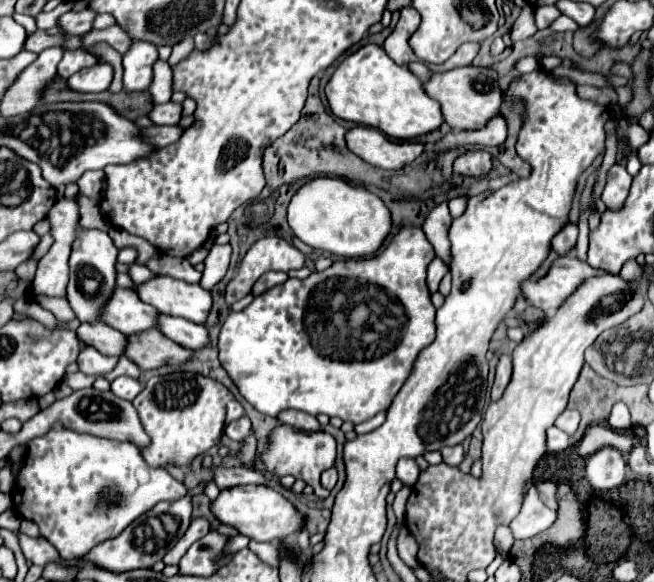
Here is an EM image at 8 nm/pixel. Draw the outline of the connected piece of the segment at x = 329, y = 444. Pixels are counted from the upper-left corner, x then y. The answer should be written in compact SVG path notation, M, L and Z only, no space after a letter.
M280 424L272 436L270 436L270 444L268 450L264 452L264 464L270 472L278 474L278 476L286 476L292 474L294 478L304 480L306 484L310 484L314 488L314 494L318 498L328 498L328 490L320 486L320 474L328 468L334 466L336 460L336 440L320 430L320 432L300 432L288 424Z

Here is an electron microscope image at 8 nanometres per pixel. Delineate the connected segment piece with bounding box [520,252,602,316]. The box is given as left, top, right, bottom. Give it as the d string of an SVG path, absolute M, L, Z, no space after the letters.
M572 252L566 256L558 256L552 262L546 276L538 280L532 280L532 278L524 280L520 284L520 292L532 306L552 316L566 300L566 296L572 294L574 288L580 286L580 282L584 282L584 278L596 276L596 274L602 274L602 272L596 272L586 262L580 262Z

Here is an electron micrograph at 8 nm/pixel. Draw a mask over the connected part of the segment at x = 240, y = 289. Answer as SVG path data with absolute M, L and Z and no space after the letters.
M262 238L252 244L252 248L242 258L236 276L226 286L226 302L232 306L236 300L244 298L254 282L268 270L294 270L304 266L306 256L282 238Z

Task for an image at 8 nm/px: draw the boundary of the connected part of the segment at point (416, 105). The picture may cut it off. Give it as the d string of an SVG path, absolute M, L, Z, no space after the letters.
M366 44L344 58L330 76L324 92L334 116L378 128L396 140L422 136L444 122L440 104L424 94L422 82L406 66L398 66L378 44Z

